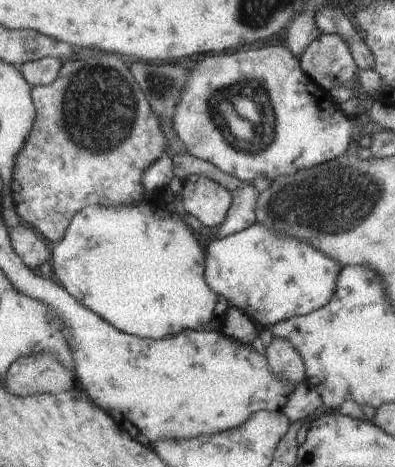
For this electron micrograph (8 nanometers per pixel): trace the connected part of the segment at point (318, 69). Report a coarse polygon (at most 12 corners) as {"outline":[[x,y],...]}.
{"outline":[[321,34],[299,60],[327,93],[355,86],[360,69],[351,45]]}

